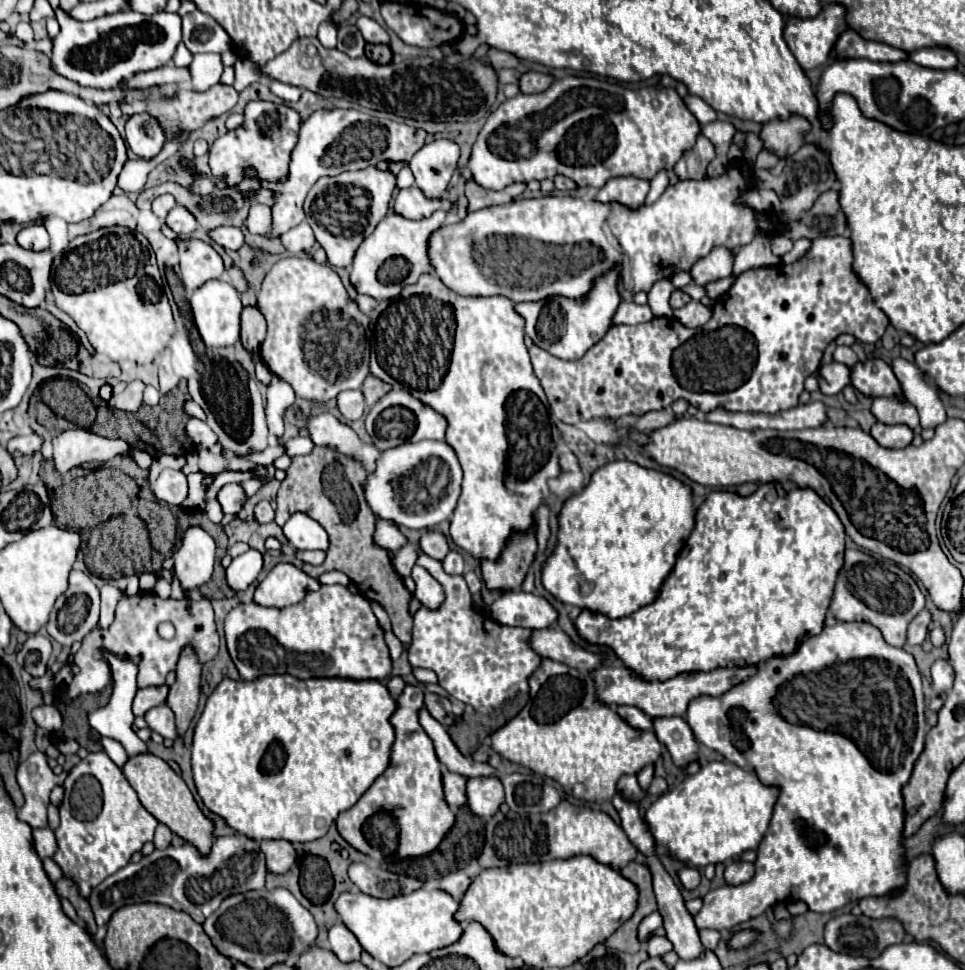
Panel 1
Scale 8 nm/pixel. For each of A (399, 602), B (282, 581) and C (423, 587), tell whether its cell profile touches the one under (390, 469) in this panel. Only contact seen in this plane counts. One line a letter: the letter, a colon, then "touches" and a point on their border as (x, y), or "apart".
A: touches (365, 499)
B: apart
C: apart

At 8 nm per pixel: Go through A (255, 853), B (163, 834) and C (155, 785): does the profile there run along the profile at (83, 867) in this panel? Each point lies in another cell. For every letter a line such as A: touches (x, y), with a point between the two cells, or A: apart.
A: touches (107, 877)
B: touches (154, 831)
C: touches (138, 797)

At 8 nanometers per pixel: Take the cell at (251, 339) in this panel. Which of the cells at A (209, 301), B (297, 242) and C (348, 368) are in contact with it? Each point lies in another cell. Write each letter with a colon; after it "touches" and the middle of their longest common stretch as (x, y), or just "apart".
A: touches (240, 324)
B: apart
C: touches (266, 329)

